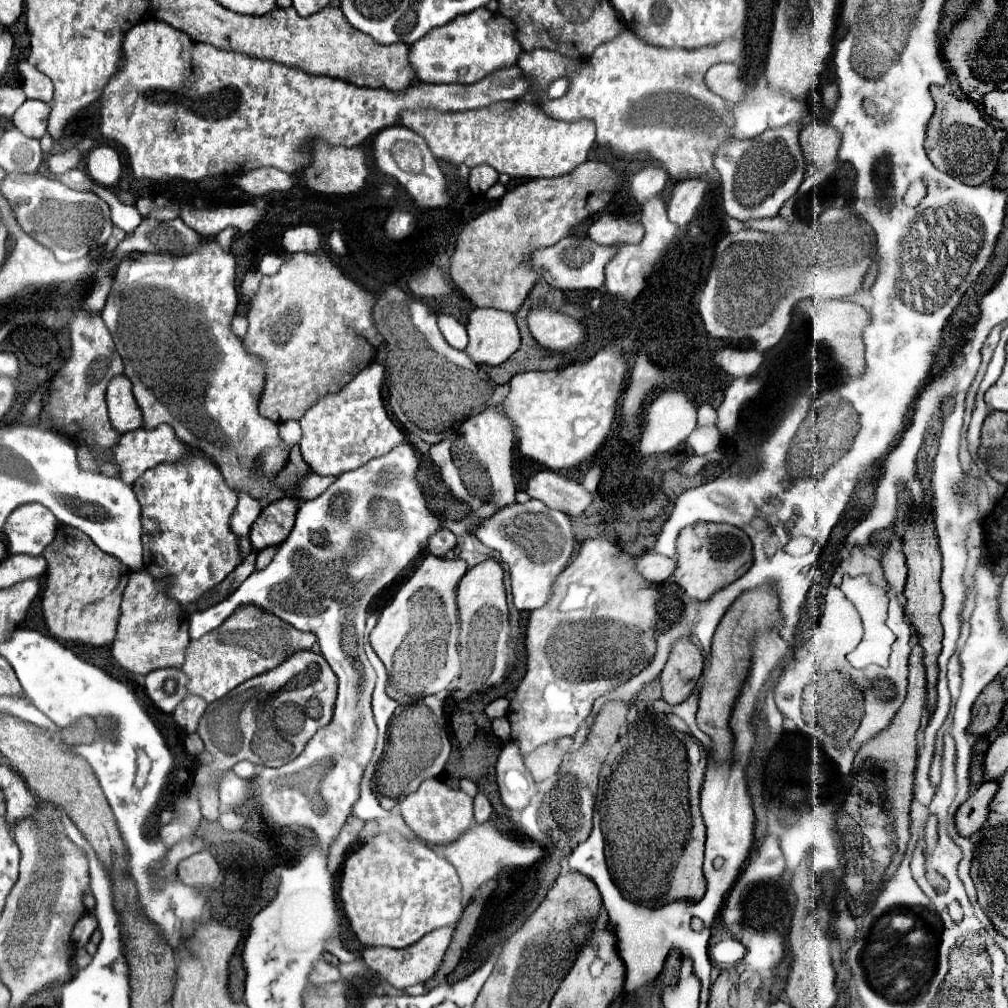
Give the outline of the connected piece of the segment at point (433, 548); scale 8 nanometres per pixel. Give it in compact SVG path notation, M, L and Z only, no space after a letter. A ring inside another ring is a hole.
M447 529L437 531L431 539L429 539L429 553L435 557L445 557L451 549L455 547L455 535Z

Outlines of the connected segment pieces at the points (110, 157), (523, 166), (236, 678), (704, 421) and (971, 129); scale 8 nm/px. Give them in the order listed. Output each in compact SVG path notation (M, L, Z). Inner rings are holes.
M97 147L87 155L87 171L91 179L103 187L115 187L121 177L121 161L115 149Z
M501 101L493 103L485 109L475 109L475 111L461 111L461 113L441 113L435 109L415 109L415 111L403 111L401 121L419 133L429 149L435 153L435 157L445 159L453 165L465 163L467 167L477 167L477 165L489 165L497 173L507 173L509 177L525 177L525 179L535 179L535 177L555 177L555 175L565 175L579 167L581 163L587 161L589 149L595 141L595 125L593 121L555 121L541 113L541 109L533 103L517 103L517 101Z
M245 605L245 609L237 609L237 613L227 617L227 621L213 629L213 633L205 633L205 637L189 643L181 671L189 677L189 693L203 697L207 703L213 703L243 681L275 669L295 651L311 649L315 641L317 637L313 633L297 631L279 617L265 613L265 609Z
M703 403L697 409L697 423L699 425L713 425L717 421L717 411L711 403Z
M931 87L931 95L935 101L935 113L927 125L925 137L925 149L931 163L965 185L987 183L997 167L997 155L1001 151L1001 143L995 139L995 129L983 119L971 101L961 101L943 87Z

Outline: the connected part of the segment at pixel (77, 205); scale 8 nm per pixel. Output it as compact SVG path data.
M9 173L1 181L1 193L9 201L17 223L25 233L53 251L57 261L73 261L97 251L111 235L113 221L109 205L95 193L75 191L57 179L39 173Z

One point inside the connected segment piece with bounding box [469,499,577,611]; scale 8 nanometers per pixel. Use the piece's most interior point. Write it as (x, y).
(535, 542)

